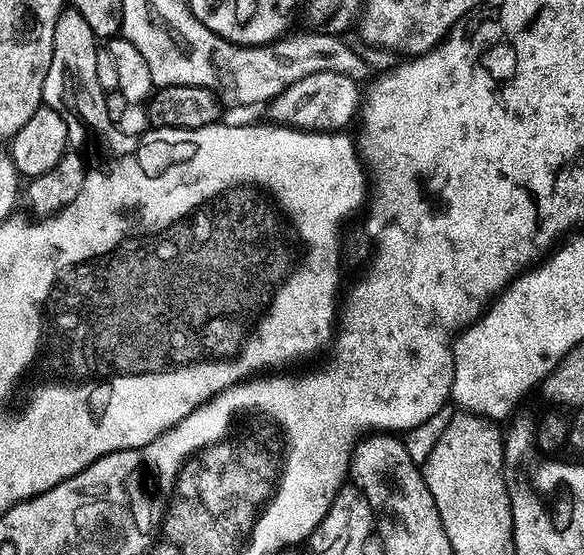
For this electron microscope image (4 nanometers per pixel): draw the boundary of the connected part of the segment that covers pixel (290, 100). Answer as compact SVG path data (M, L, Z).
M319 71L315 75L307 75L307 79L299 79L299 83L291 83L271 102L272 120L276 124L292 129L308 129L310 131L341 131L358 116L363 104L363 93L360 93L358 82L352 81L346 73L335 71Z

